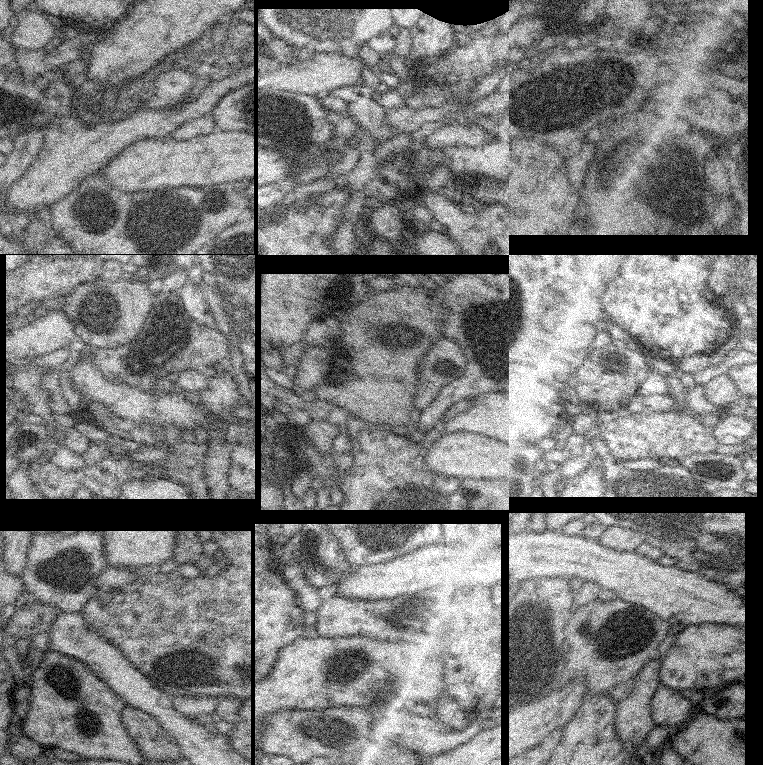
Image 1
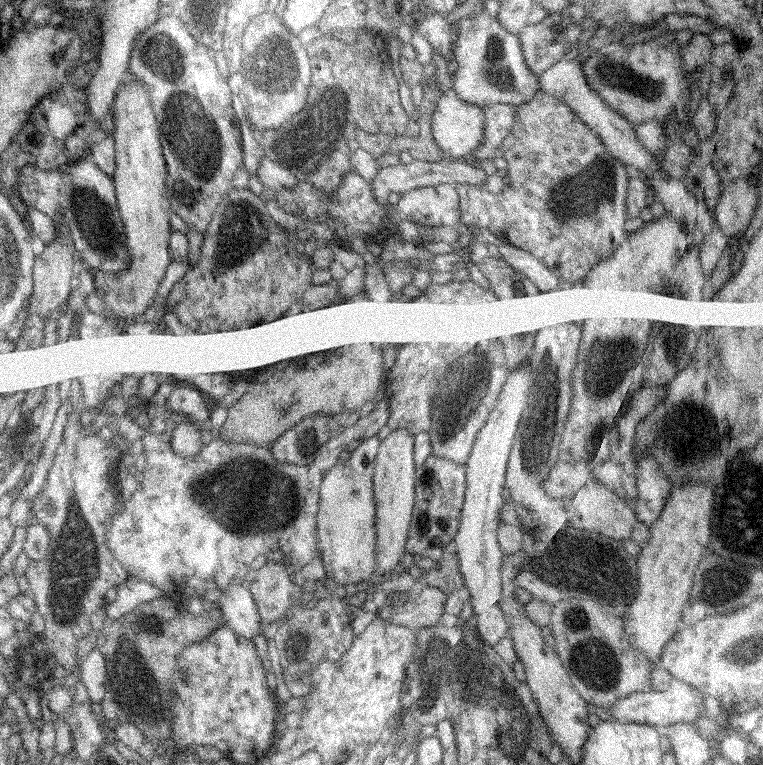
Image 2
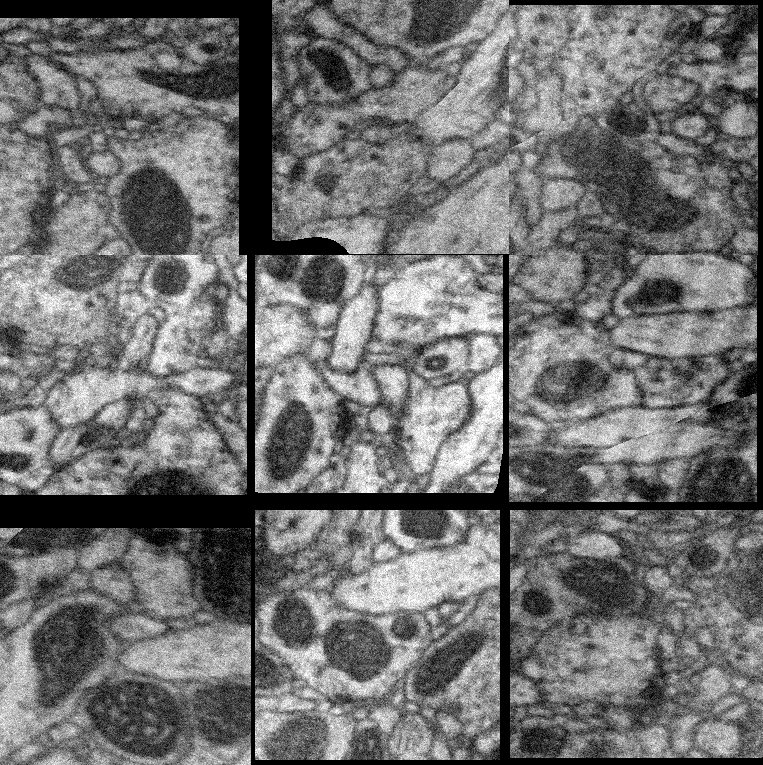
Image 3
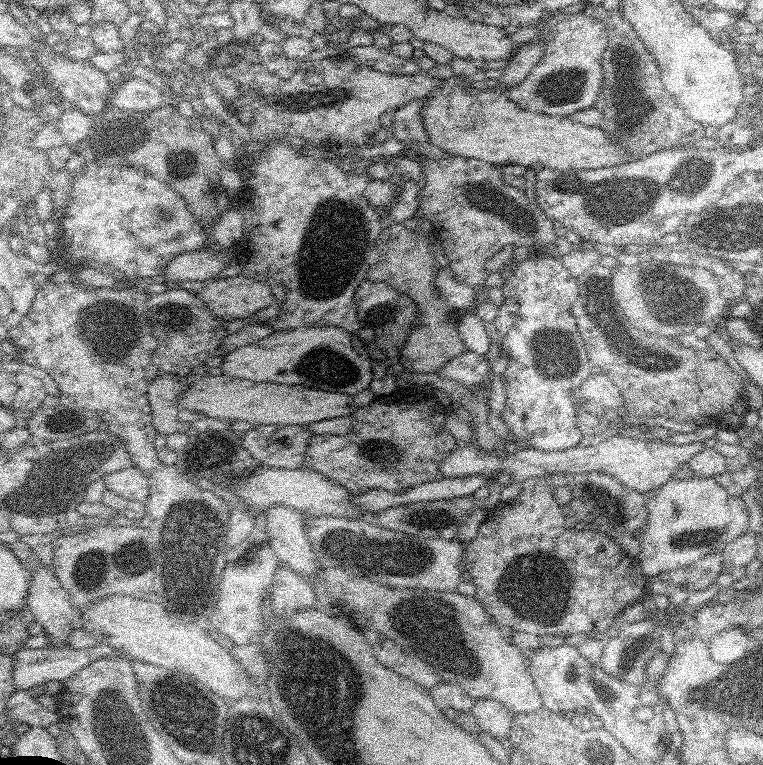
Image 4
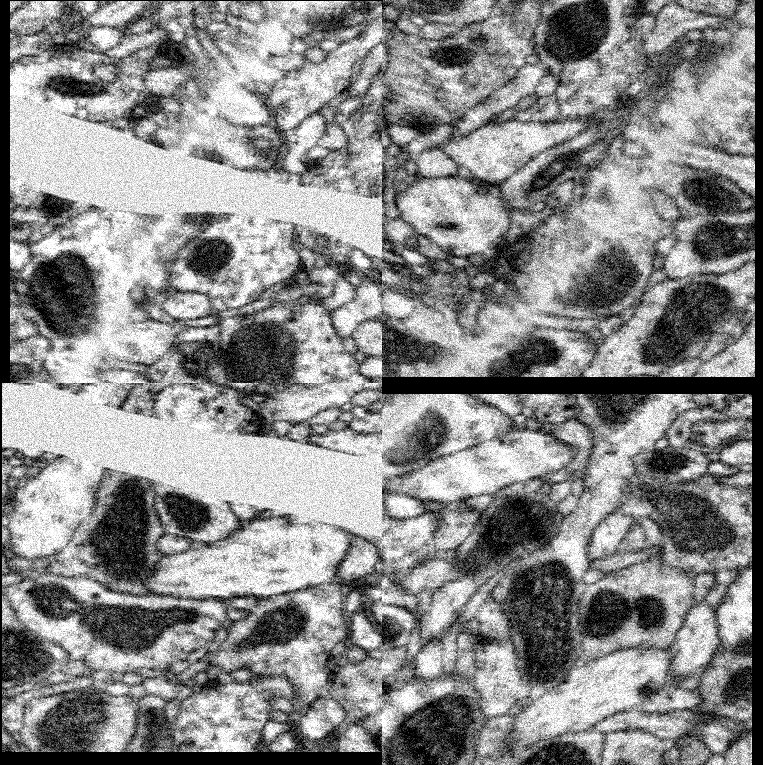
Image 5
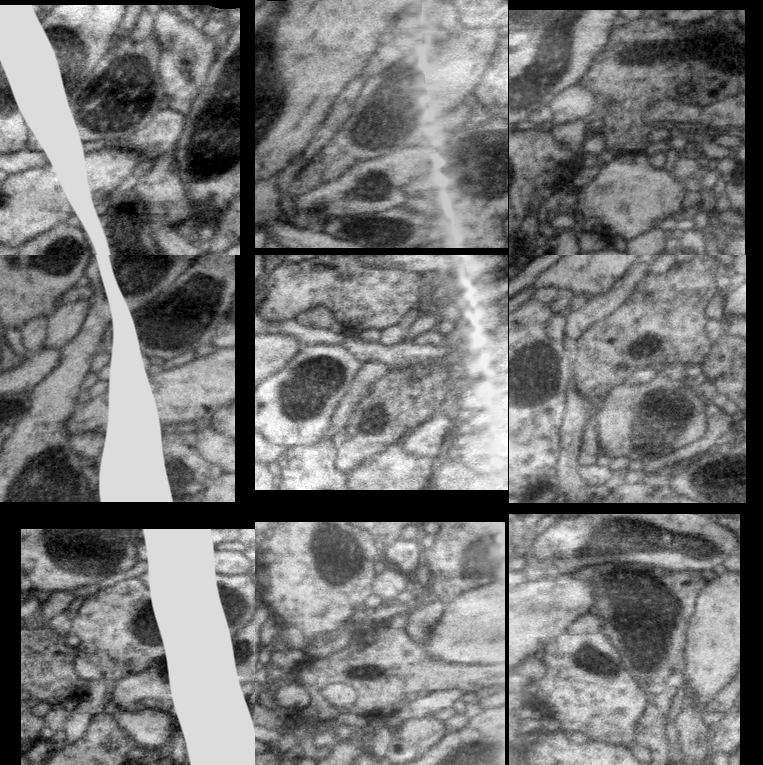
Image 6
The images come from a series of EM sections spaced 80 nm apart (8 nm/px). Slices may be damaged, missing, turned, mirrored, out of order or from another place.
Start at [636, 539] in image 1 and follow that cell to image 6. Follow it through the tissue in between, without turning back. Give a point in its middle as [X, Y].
[65, 324]

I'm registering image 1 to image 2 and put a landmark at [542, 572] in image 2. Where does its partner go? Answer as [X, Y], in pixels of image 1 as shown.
[549, 597]

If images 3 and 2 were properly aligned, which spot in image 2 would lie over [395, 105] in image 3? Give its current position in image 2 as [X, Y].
[673, 148]

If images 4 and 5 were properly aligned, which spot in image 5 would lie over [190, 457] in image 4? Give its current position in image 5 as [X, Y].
[544, 518]

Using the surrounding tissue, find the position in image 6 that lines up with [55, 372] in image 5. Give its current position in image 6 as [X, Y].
[332, 434]

